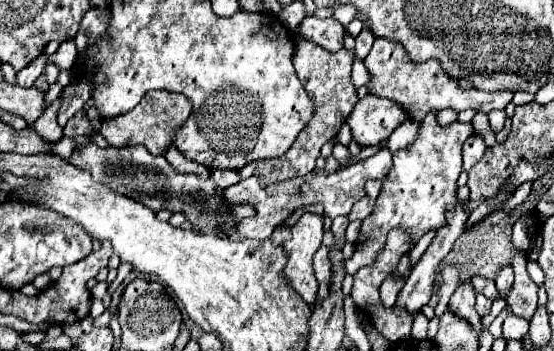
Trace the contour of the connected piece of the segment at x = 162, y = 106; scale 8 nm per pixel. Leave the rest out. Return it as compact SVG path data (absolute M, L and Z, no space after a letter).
M153 90L153 92L147 92L133 110L113 120L103 120L101 134L105 136L109 146L127 148L127 146L143 144L151 154L159 156L159 154L165 154L169 146L173 146L175 134L183 126L183 122L189 118L191 108L193 108L191 100L183 94L167 92L167 90Z

